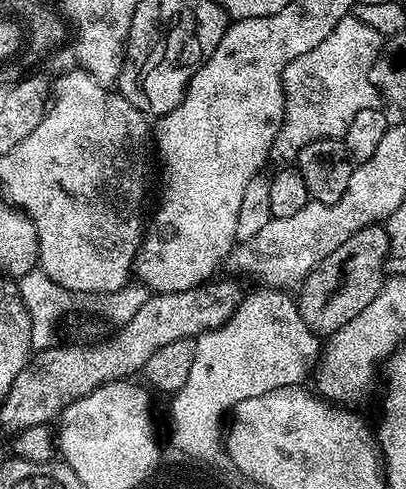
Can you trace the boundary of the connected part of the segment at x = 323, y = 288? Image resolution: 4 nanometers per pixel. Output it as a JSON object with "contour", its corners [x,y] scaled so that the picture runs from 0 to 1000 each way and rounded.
{"contour":[[[938,456],[892,466],[847,503],[828,503],[798,536],[771,548],[729,597],[739,650],[771,675],[776,687],[808,691],[916,618],[946,579],[941,538],[956,532],[961,489]]]}

